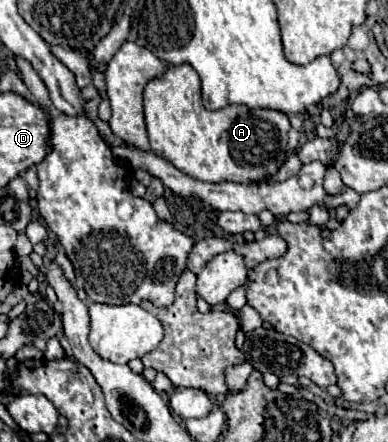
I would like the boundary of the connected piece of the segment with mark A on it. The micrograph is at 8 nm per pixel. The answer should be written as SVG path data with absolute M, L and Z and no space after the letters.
M188 64L166 68L162 78L156 78L146 84L144 114L146 114L146 128L148 128L152 152L162 154L178 170L204 182L250 182L250 184L264 182L268 174L280 170L280 166L288 156L286 144L288 144L290 122L286 114L276 110L248 110L246 106L238 106L238 104L230 104L214 112L206 110L200 98L200 78L196 70Z

